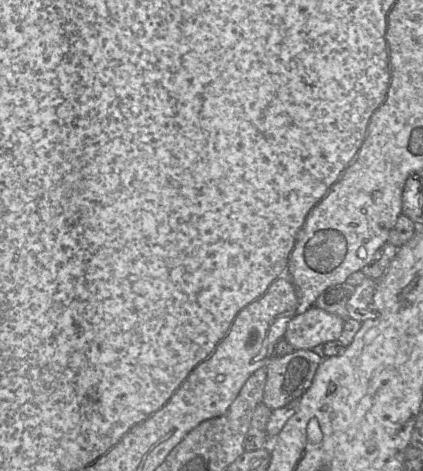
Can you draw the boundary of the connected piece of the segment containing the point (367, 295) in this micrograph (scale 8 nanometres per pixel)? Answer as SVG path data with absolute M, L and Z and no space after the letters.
M369 277L355 287L354 292L347 301L347 311L350 318L360 322L374 319L378 310L374 302L377 280Z

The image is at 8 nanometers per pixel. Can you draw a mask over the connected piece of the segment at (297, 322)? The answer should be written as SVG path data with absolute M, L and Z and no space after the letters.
M314 305L288 322L284 338L295 350L311 350L315 346L338 340L343 325L341 317Z

